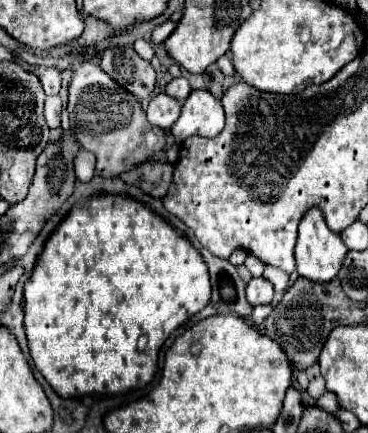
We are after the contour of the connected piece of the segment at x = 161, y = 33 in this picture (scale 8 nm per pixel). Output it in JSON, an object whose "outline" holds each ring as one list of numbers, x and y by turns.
{"outline":[[167,20,167,22,159,24,159,26,153,30,151,42,153,42,153,44,163,44,163,42,165,42,165,38,167,38,173,30,175,30,175,22,171,22,171,20]]}

